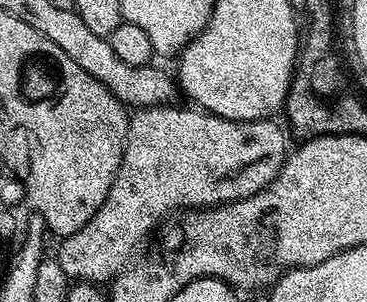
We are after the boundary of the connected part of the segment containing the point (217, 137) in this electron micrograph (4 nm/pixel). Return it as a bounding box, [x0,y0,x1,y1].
[56,105,288,285]

